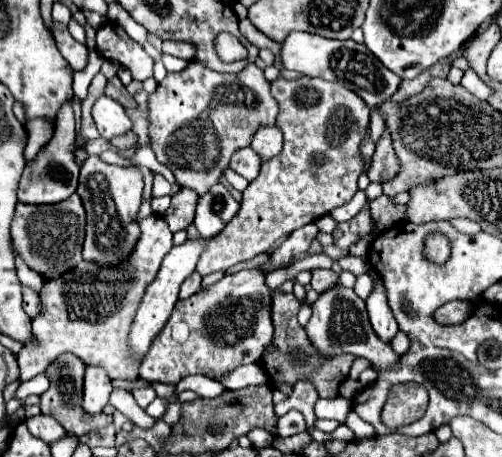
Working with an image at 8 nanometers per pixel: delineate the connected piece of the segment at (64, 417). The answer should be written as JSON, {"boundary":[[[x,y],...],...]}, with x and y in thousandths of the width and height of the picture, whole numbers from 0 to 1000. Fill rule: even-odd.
{"boundary":[[[127,772],[120,777],[108,794],[96,799],[96,821],[104,829],[100,838],[100,851],[92,860],[80,864],[80,895],[88,908],[100,908],[108,912],[131,943],[147,947],[151,956],[175,947],[175,943],[187,943],[187,939],[203,939],[219,926],[215,908],[207,904],[195,904],[195,908],[175,908],[163,899],[159,891],[159,877],[163,877],[163,825],[167,825],[167,807],[171,799],[143,772]]]}

